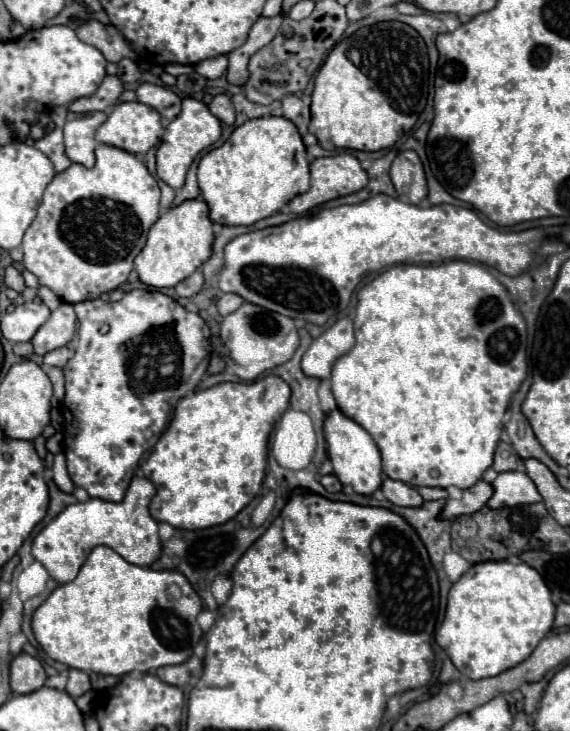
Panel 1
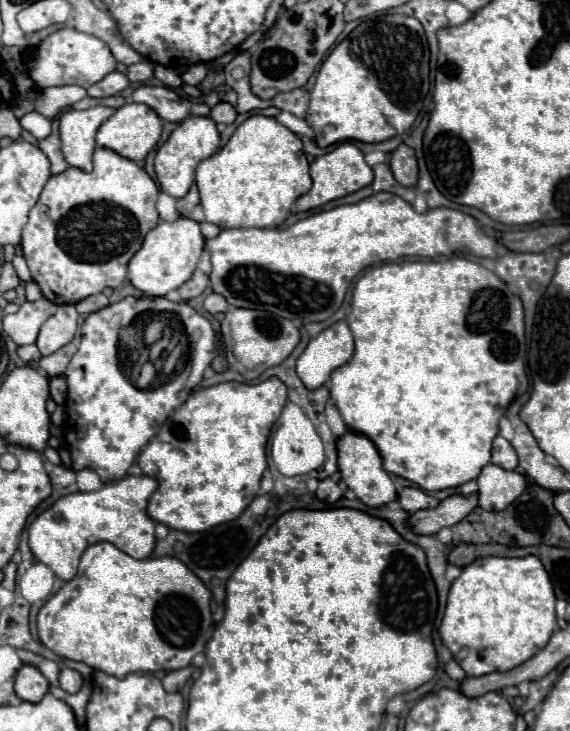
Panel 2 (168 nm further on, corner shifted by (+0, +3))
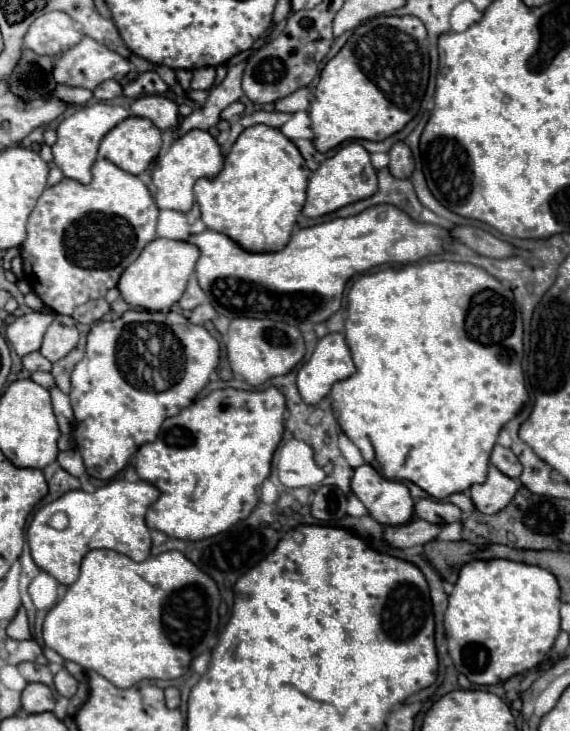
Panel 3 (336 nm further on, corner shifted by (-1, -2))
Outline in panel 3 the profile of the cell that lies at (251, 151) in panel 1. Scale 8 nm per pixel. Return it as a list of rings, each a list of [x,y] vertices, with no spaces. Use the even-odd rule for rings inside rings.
[[[253,125],[247,127],[233,143],[229,155],[225,157],[223,171],[215,179],[203,177],[195,183],[195,199],[201,207],[201,219],[209,229],[229,235],[247,251],[255,251],[255,253],[277,251],[285,247],[285,243],[289,241],[297,215],[305,205],[307,181],[309,181],[309,169],[295,143],[275,127]]]

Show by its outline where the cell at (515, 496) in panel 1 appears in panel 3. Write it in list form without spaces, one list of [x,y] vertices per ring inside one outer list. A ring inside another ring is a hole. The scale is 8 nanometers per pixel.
[[[489,465],[487,481],[471,487],[471,499],[481,513],[493,515],[511,503],[517,489],[519,489],[519,485],[515,483],[515,479],[501,475],[501,471],[497,471],[497,467]]]

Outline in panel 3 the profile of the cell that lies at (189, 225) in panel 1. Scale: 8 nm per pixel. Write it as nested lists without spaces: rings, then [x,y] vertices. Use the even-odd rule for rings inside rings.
[[[157,237],[123,271],[117,289],[121,291],[121,297],[127,303],[137,305],[139,309],[167,311],[173,303],[177,303],[181,299],[181,295],[187,287],[187,281],[195,271],[195,263],[197,263],[199,255],[201,253],[197,251],[197,247],[193,247],[193,243],[189,243],[189,241],[173,241],[173,239]]]

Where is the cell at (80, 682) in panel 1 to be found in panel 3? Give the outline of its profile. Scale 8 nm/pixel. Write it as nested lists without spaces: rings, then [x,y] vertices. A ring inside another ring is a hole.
[[[61,669],[57,675],[55,675],[55,689],[59,695],[63,697],[73,697],[77,693],[77,679],[67,671],[67,669]]]

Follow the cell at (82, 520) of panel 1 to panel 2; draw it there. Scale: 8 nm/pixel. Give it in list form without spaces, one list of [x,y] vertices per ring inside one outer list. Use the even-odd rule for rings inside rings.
[[[124,476],[96,492],[74,492],[62,496],[30,524],[28,538],[32,554],[60,580],[72,580],[76,576],[82,552],[96,542],[112,542],[132,558],[148,558],[152,554],[156,536],[154,522],[146,514],[146,506],[156,486],[158,482],[150,476]]]

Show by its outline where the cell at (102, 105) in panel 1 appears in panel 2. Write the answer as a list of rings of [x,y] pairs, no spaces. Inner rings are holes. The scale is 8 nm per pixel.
[[[112,72],[106,78],[102,78],[100,82],[96,82],[94,86],[88,88],[88,96],[92,98],[106,98],[106,96],[114,96],[118,92],[122,92],[126,86],[130,84],[130,80],[120,74],[120,72]]]

